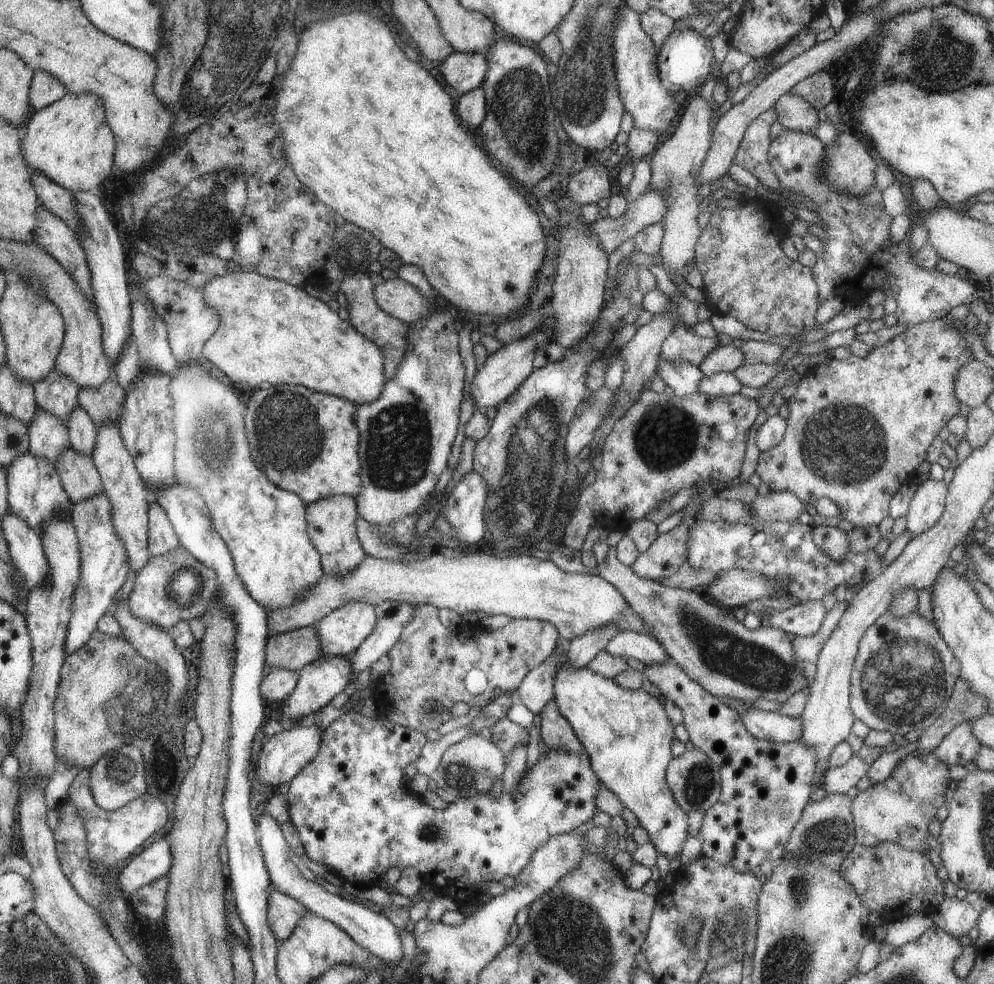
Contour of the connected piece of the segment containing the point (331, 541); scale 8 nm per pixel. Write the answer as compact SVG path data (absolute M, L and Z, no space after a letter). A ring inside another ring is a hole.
M335 494L315 502L306 503L306 532L321 558L322 572L327 574L349 574L351 568L363 560L365 552L357 539L355 518L357 518L354 498Z

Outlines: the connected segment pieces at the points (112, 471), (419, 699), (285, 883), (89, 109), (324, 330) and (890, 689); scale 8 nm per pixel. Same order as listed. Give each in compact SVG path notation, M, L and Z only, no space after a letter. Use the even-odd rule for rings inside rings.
M105 422L99 428L93 460L95 460L104 483L105 494L110 496L111 504L113 504L113 524L115 524L115 532L119 534L119 538L126 545L129 570L133 574L137 574L150 558L147 550L149 494L134 466L133 458L127 452L127 446L125 446L118 424Z
M415 605L413 608L415 614L411 622L404 628L396 644L386 653L391 666L389 672L373 685L371 698L378 707L378 713L387 721L423 734L428 730L437 730L447 722L449 710L455 702L463 702L469 708L475 706L486 709L489 702L500 695L514 694L525 677L554 652L560 638L558 629L553 624L534 619L511 619L503 627L493 631L486 630L478 623L461 622L451 631L437 620L437 608L431 605ZM430 700L443 706L443 710L435 718L423 712L423 706Z
M260 809L254 817L256 836L258 837L257 844L261 850L261 856L263 856L263 864L265 864L268 873L270 887L273 890L277 888L278 892L286 893L287 896L291 896L300 904L305 905L306 911L337 924L355 944L361 945L371 956L381 958L385 964L397 966L403 956L399 929L395 928L381 912L363 906L361 902L346 901L339 895L329 894L314 881L305 880L297 866L289 860L290 848L283 838L279 822L275 822L269 814L265 814Z
M67 94L63 99L51 104L45 109L35 112L32 120L23 131L23 158L32 172L41 172L73 193L92 191L101 186L115 165L116 140L110 125L106 120L106 108L103 100L95 94Z
M235 272L235 273L223 273L223 274L212 274L212 278L203 284L202 294L203 301L207 305L218 313L219 325L217 331L206 341L205 347L202 349L201 358L209 365L213 364L216 368L219 368L221 372L231 382L235 384L245 384L249 388L257 388L261 382L267 382L267 384L301 384L305 388L309 388L314 392L324 393L327 395L334 395L342 397L344 400L350 401L353 405L355 404L370 404L373 400L378 399L379 394L386 385L386 379L383 375L383 364L385 358L382 356L381 349L377 345L371 344L366 337L363 337L357 330L353 330L353 326L349 322L343 322L337 312L333 312L329 309L327 304L311 298L309 294L301 287L295 287L294 285L286 284L285 282L260 276L255 272Z
M887 608L887 612L867 628L858 644L854 667L850 673L849 708L853 710L854 718L869 729L887 731L892 735L921 732L930 727L944 711L958 675L959 662L932 622L922 618L916 610L909 616L899 618L889 613Z

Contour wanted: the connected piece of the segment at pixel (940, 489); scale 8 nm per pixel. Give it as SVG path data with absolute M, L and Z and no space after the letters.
M927 480L917 484L917 488L905 512L905 532L912 537L928 530L939 520L945 509L948 486L942 480Z

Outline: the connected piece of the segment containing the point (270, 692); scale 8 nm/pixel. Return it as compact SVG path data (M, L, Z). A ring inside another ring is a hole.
M273 668L269 674L263 676L259 691L265 702L283 701L294 691L297 683L297 671Z

